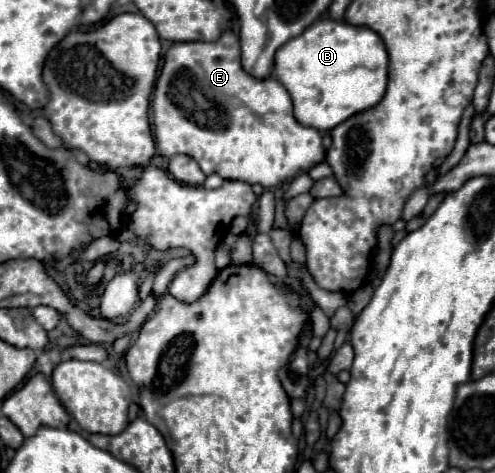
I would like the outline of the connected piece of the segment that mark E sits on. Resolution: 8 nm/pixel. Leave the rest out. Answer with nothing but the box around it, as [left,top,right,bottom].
[153,29,325,187]

